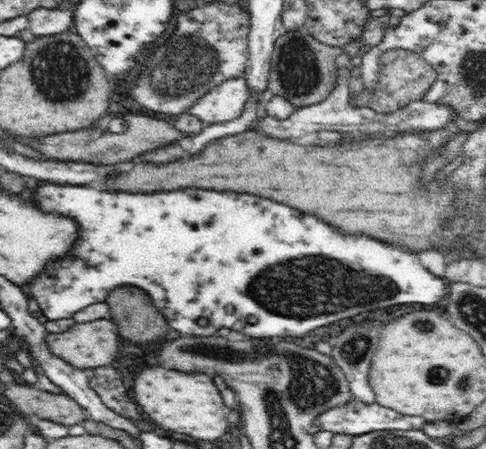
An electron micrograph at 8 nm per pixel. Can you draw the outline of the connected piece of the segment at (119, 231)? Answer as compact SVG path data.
M36 183L34 185L34 201L42 205L42 209L54 209L54 213L66 213L66 217L74 217L78 225L82 225L82 241L70 249L70 257L66 261L58 261L58 265L50 265L46 271L56 271L56 273L42 273L38 281L34 281L30 293L38 301L42 313L50 321L56 319L68 319L70 315L82 311L84 307L105 300L106 296L120 286L136 286L148 293L154 301L155 307L160 314L165 317L169 326L186 335L214 335L220 327L242 331L244 335L250 337L304 337L308 331L314 331L316 327L352 317L356 313L372 311L372 309L382 309L398 303L424 303L424 305L434 305L442 301L444 297L448 299L448 282L444 283L440 277L434 277L428 269L420 267L420 261L412 253L404 253L394 245L378 243L370 237L352 237L352 235L342 235L340 231L334 231L330 225L322 223L320 219L300 213L292 207L254 197L248 193L218 193L218 191L204 191L204 189L182 189L182 191L162 191L162 193L118 193L118 191L96 191L88 187L70 187L70 185L52 185L52 183Z

